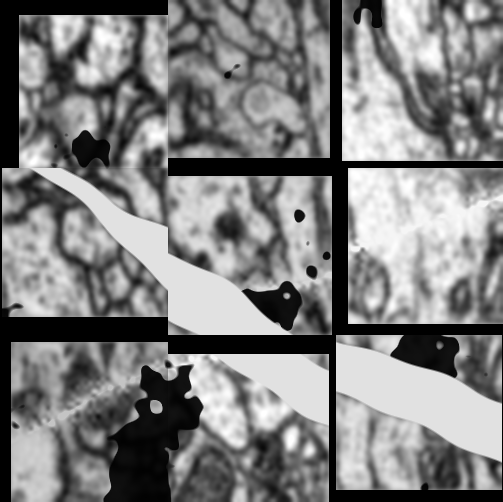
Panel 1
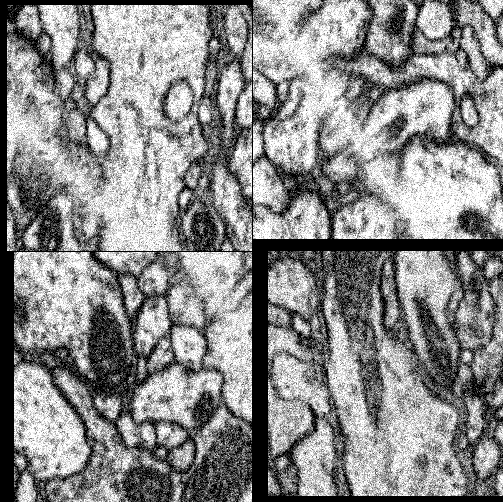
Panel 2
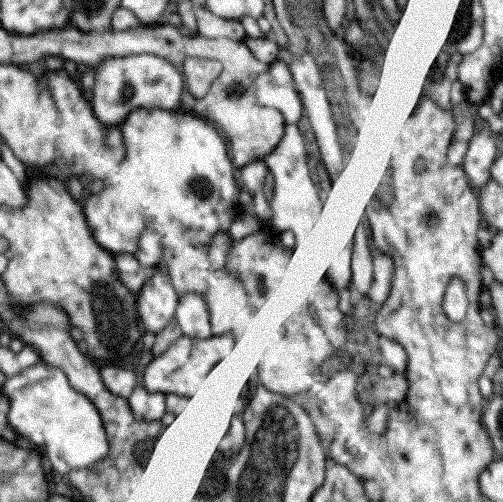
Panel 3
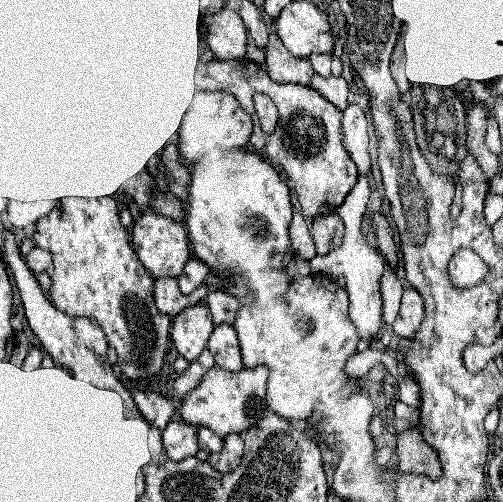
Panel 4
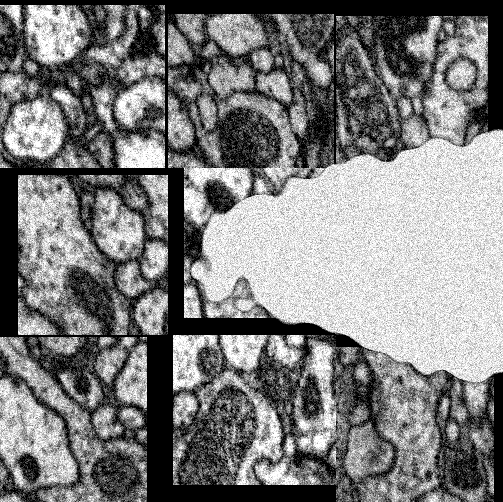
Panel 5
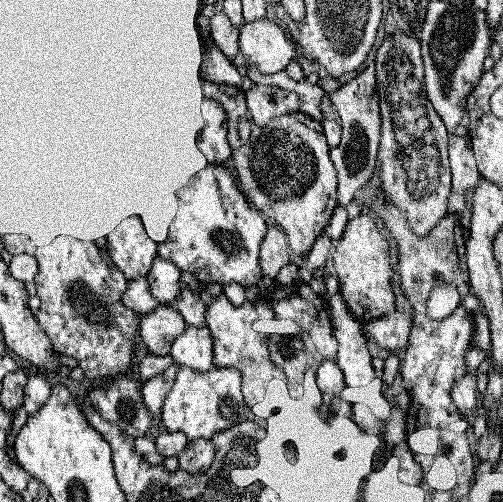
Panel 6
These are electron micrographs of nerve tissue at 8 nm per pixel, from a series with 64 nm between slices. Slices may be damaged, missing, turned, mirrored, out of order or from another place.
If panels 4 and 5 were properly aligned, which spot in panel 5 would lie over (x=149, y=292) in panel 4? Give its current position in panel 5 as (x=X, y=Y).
(x=109, y=278)

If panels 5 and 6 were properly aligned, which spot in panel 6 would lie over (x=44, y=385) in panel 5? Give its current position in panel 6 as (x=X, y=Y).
(x=87, y=407)

